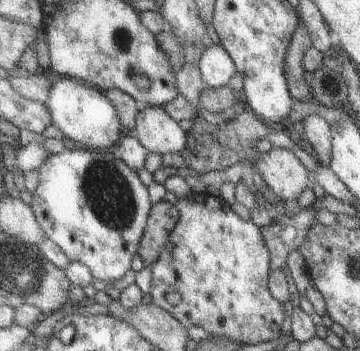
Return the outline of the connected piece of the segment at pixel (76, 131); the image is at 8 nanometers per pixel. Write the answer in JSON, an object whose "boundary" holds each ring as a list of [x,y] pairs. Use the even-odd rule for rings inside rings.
{"boundary":[[[51,75],[52,86],[48,90],[48,98],[44,106],[50,114],[52,124],[70,140],[80,142],[86,149],[111,150],[118,140],[122,138],[125,130],[124,124],[118,118],[118,112],[114,104],[104,96],[100,89],[74,82],[74,78],[66,78],[64,75]]]}

